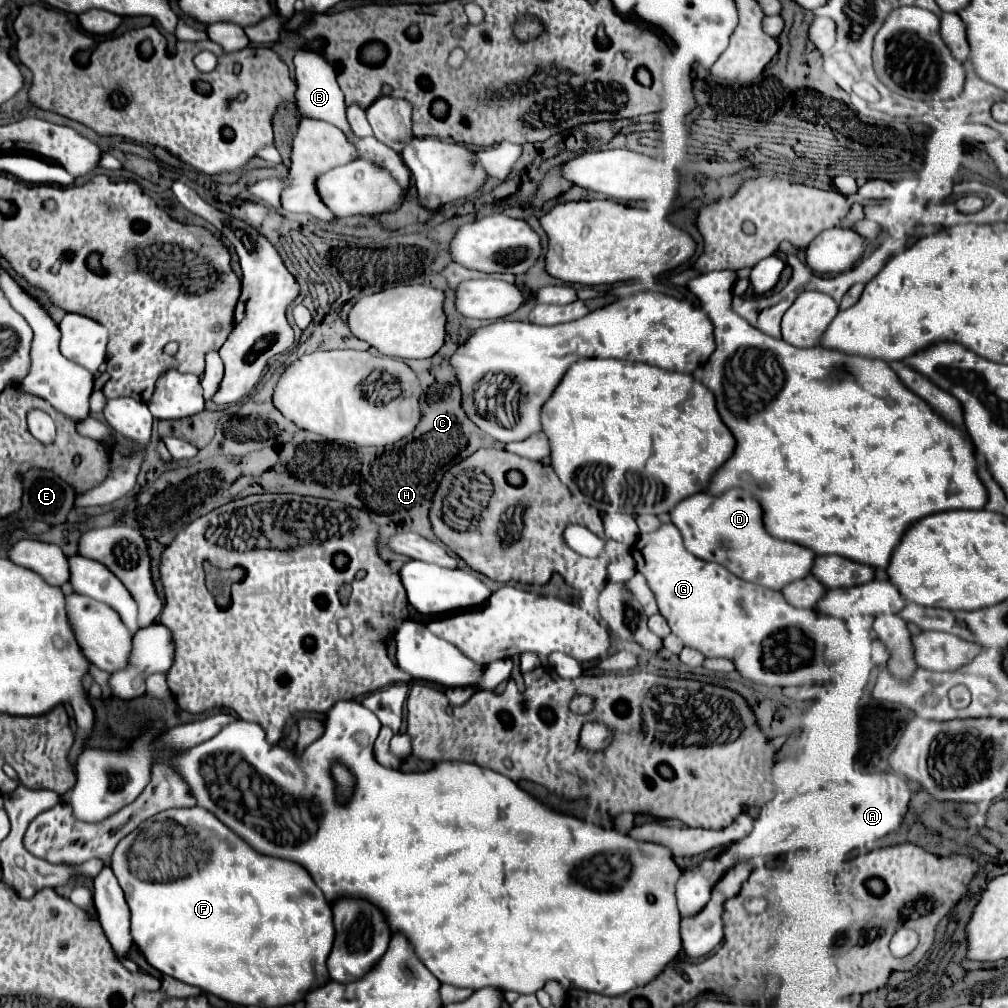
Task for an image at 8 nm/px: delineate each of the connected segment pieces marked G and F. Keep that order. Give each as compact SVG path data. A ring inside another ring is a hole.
M664 524L652 534L642 534L632 546L636 570L642 572L656 594L658 608L664 612L672 632L684 642L700 650L706 658L732 658L736 670L768 686L798 686L798 684L824 684L836 678L830 660L826 658L826 636L830 636L832 618L814 608L794 608L784 596L772 588L764 588L736 578L716 562L704 562L684 548L682 534L674 524Z
M206 808L166 810L152 820L158 822L166 818L190 828L198 838L208 840L210 860L202 870L182 880L150 882L138 878L130 868L128 848L136 844L136 834L126 836L116 846L110 866L132 912L132 938L146 960L156 970L238 1006L286 1006L302 1000L312 988L324 986L330 980L326 958L334 942L332 908L308 870L296 862L256 852Z

